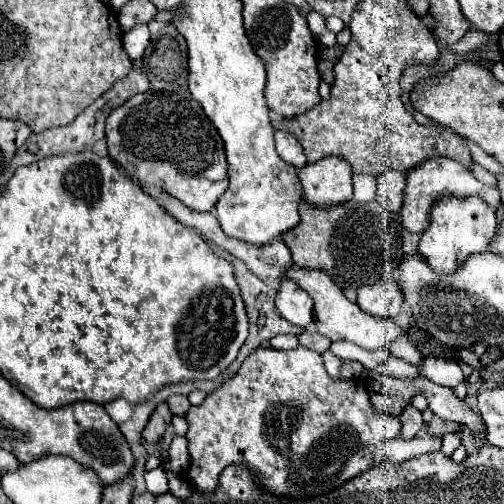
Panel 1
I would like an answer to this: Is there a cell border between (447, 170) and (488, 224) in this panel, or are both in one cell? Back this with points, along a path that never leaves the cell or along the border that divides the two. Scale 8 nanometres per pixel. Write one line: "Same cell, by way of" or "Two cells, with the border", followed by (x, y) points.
Two cells, with the border (429, 212), (434, 206), (436, 199), (447, 194), (457, 196), (477, 195), (483, 197), (484, 201), (487, 201), (493, 208), (497, 208)

